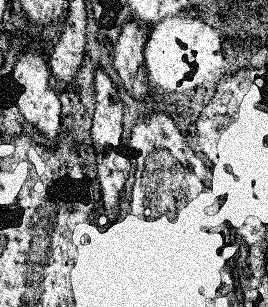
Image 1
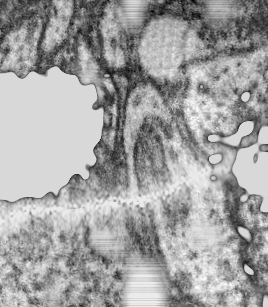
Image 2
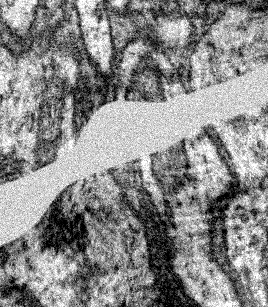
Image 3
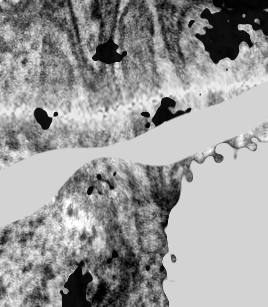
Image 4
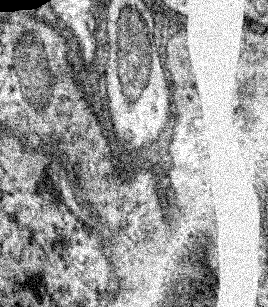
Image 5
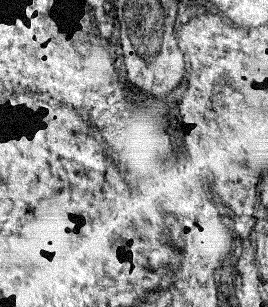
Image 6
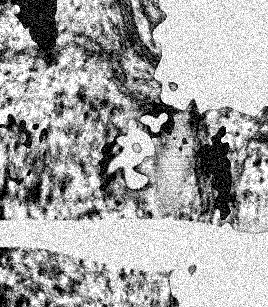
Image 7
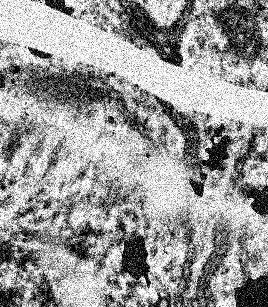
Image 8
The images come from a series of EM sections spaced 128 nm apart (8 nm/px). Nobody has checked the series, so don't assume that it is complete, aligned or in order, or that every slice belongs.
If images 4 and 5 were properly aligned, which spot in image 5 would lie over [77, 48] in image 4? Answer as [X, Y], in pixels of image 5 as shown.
[65, 74]

